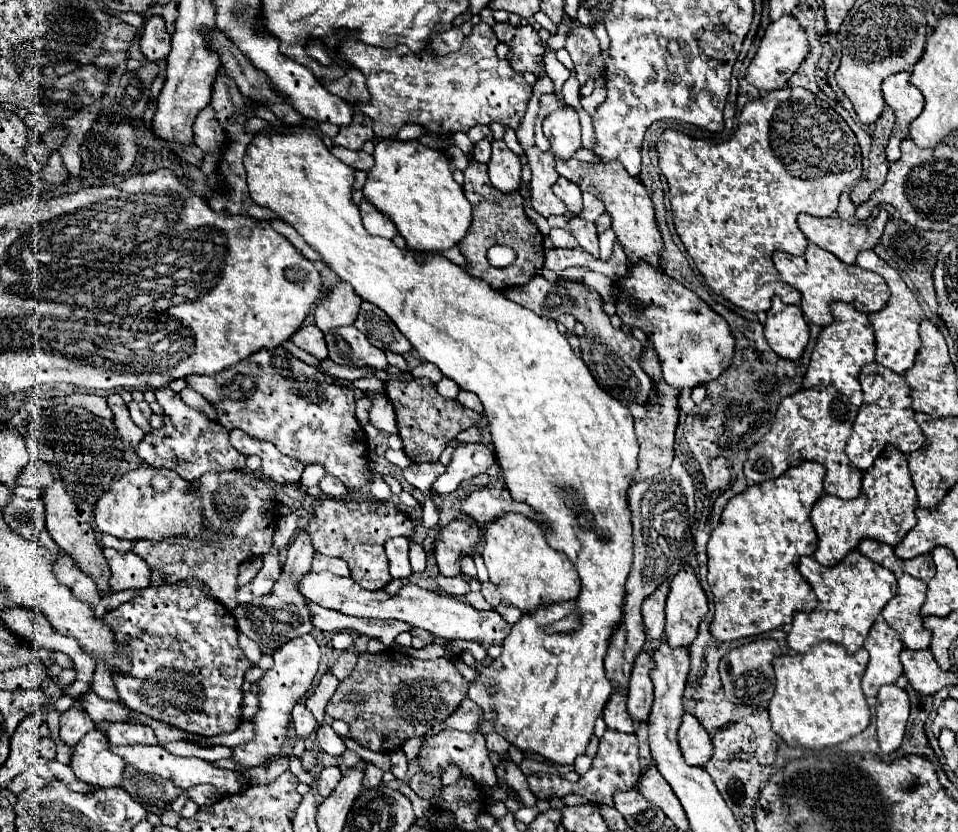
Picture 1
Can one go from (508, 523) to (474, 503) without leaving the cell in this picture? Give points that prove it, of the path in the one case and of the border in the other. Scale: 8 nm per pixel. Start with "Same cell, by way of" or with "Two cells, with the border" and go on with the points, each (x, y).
Two cells, with the border (483, 526), (500, 515), (511, 512), (524, 514), (527, 518), (532, 518), (541, 524)

